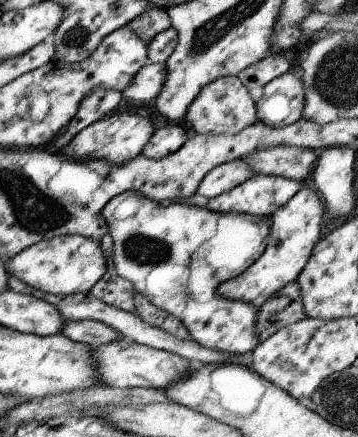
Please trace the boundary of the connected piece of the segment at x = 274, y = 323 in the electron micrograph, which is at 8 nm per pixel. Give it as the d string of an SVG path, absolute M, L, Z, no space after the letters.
M286 284L276 296L272 296L264 306L258 308L256 318L256 336L258 344L268 340L278 330L292 326L306 318L302 296L300 296L300 284Z

